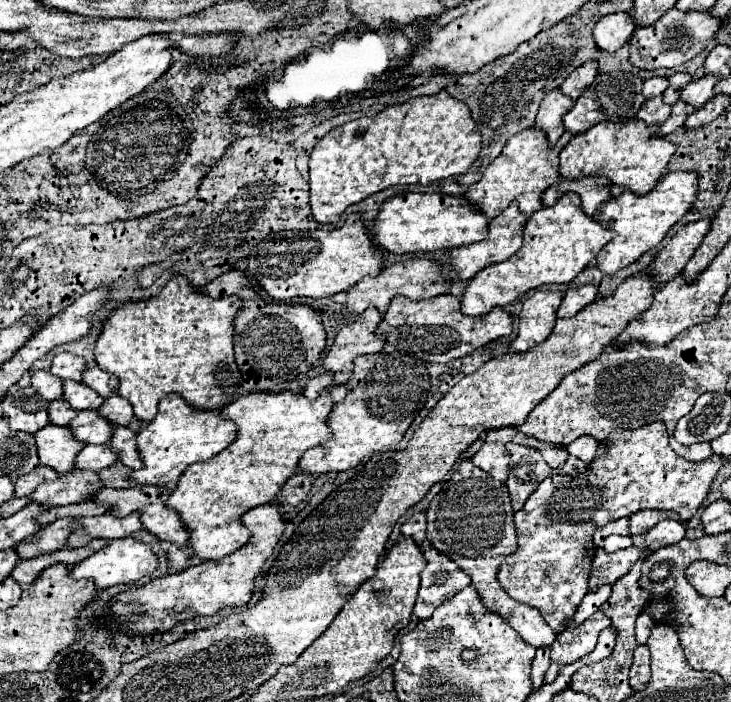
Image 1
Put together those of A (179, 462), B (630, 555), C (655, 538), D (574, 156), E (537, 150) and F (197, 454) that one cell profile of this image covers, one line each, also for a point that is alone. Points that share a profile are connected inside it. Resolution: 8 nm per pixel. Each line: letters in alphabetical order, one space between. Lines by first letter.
A F
B
C
D
E

